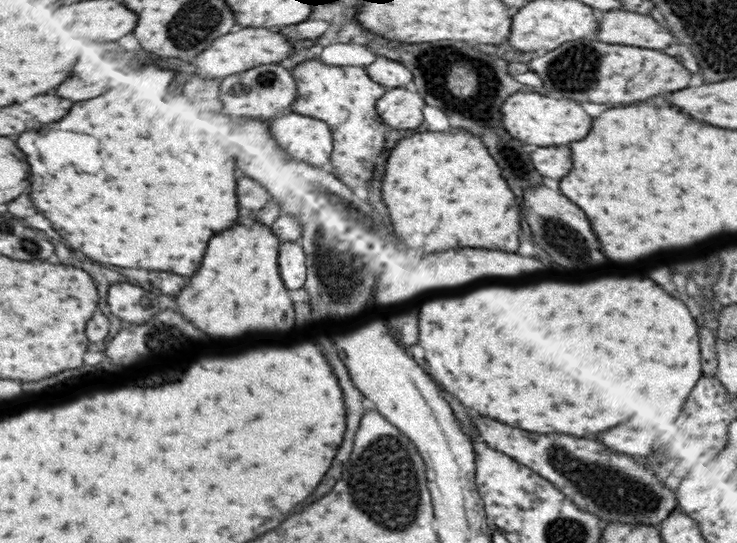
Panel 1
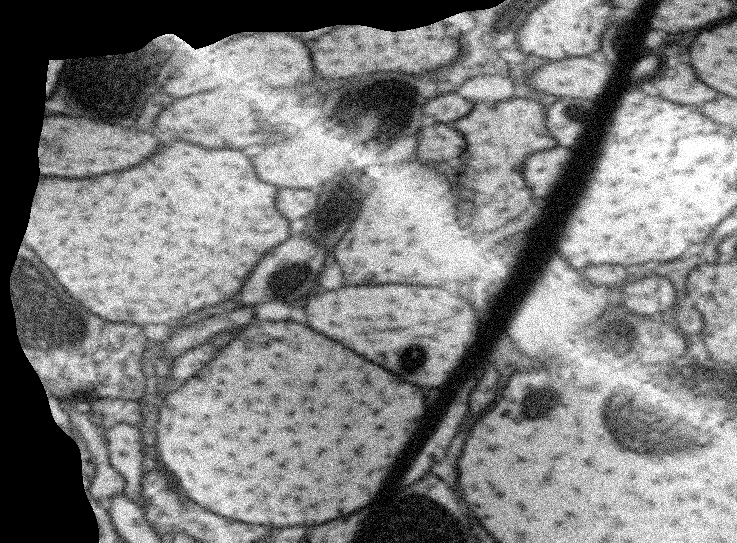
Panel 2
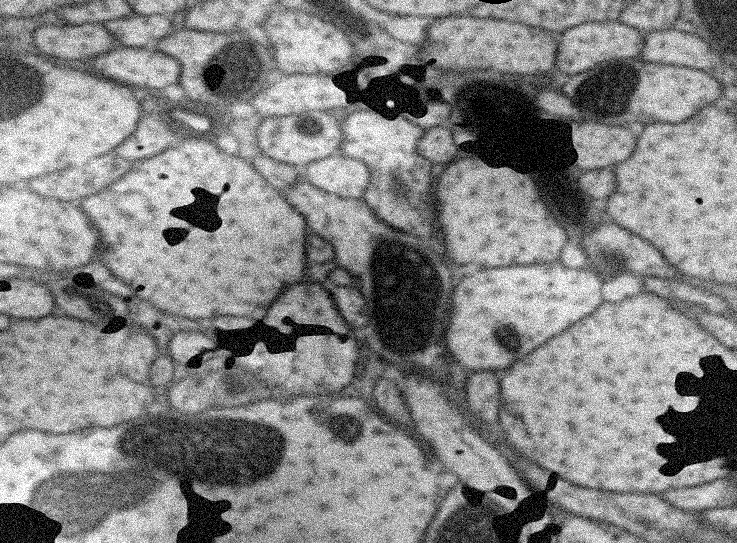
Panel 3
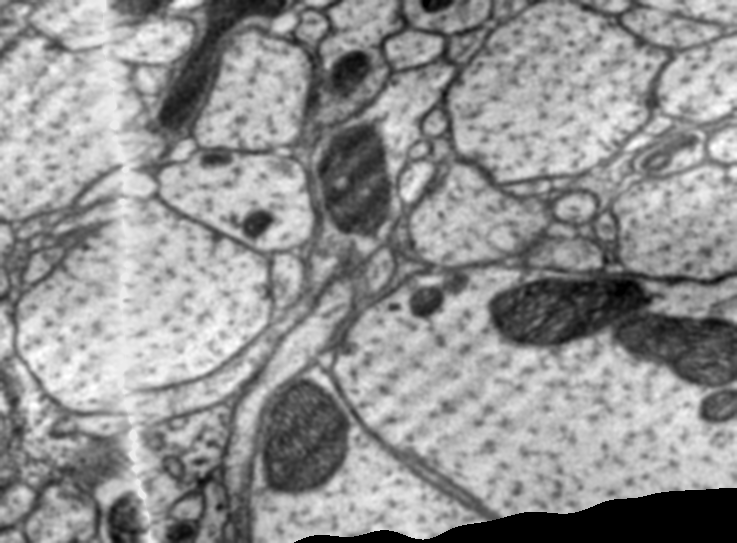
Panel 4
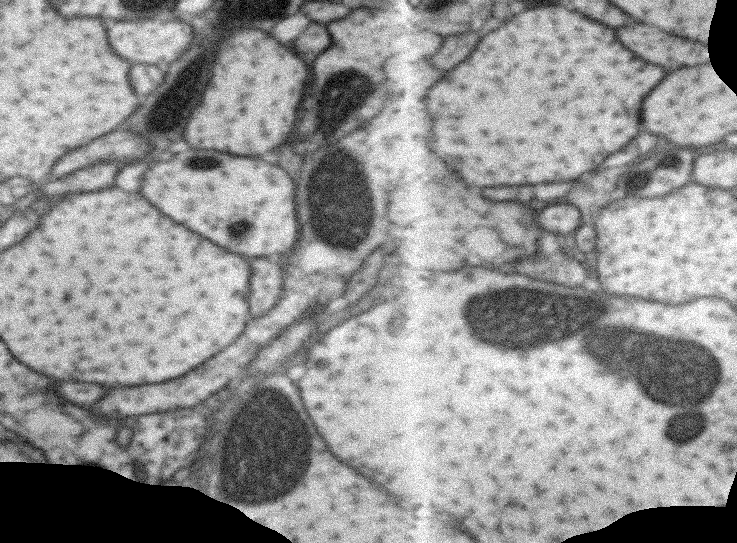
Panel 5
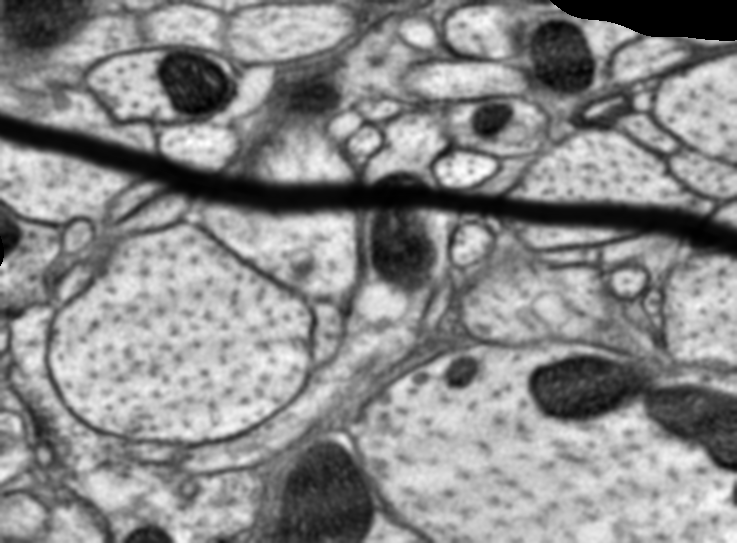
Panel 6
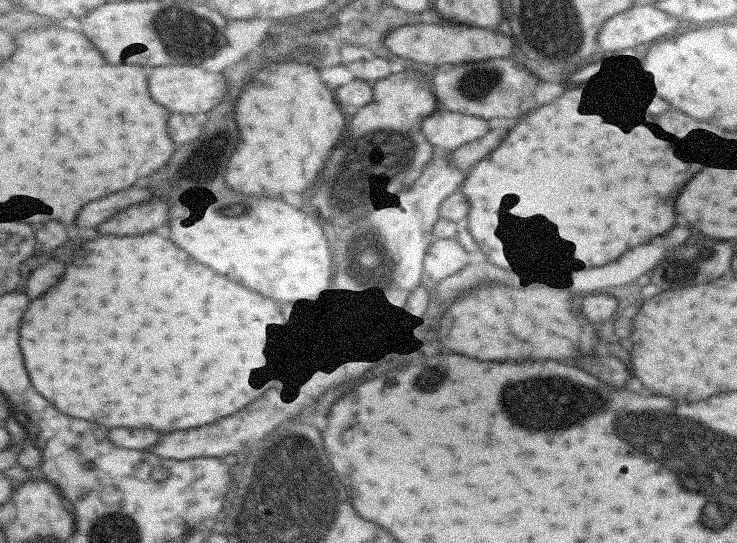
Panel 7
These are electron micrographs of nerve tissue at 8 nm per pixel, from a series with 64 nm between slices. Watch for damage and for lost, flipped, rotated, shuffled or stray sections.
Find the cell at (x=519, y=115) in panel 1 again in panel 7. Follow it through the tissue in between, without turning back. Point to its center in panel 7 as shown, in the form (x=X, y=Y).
(x=185, y=89)

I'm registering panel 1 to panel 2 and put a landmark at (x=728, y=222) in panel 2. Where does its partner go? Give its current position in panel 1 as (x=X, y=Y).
(x=48, y=223)

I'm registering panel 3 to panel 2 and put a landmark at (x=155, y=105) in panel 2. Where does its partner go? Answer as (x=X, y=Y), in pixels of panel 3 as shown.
(x=721, y=74)

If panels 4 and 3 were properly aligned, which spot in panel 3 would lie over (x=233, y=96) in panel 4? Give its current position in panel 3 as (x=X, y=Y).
(x=521, y=207)

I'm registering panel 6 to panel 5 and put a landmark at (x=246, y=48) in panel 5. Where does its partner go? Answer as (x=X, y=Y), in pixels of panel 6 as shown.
(x=298, y=155)

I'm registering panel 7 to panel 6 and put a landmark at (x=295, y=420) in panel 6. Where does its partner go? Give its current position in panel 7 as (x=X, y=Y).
(x=267, y=414)

